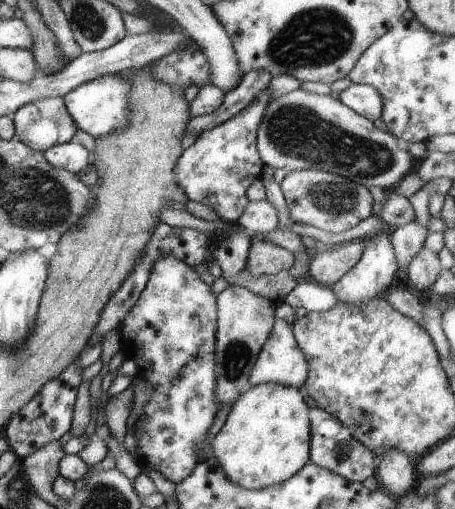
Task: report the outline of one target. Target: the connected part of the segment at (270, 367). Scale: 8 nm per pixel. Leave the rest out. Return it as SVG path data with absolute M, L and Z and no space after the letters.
M285 301L277 303L272 328L254 361L247 380L248 387L273 382L279 385L302 388L307 375L307 364L292 334L292 324L295 320L294 311L295 308L286 304Z

